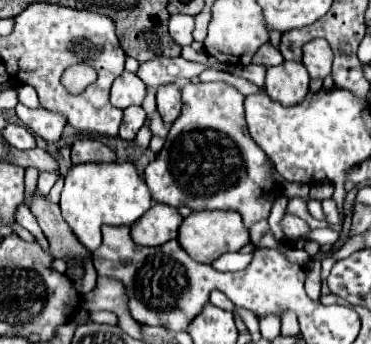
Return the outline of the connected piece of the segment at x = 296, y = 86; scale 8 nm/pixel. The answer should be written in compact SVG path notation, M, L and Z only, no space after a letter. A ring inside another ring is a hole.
M285 61L277 67L267 67L265 89L283 105L299 103L309 91L309 73L303 61Z

